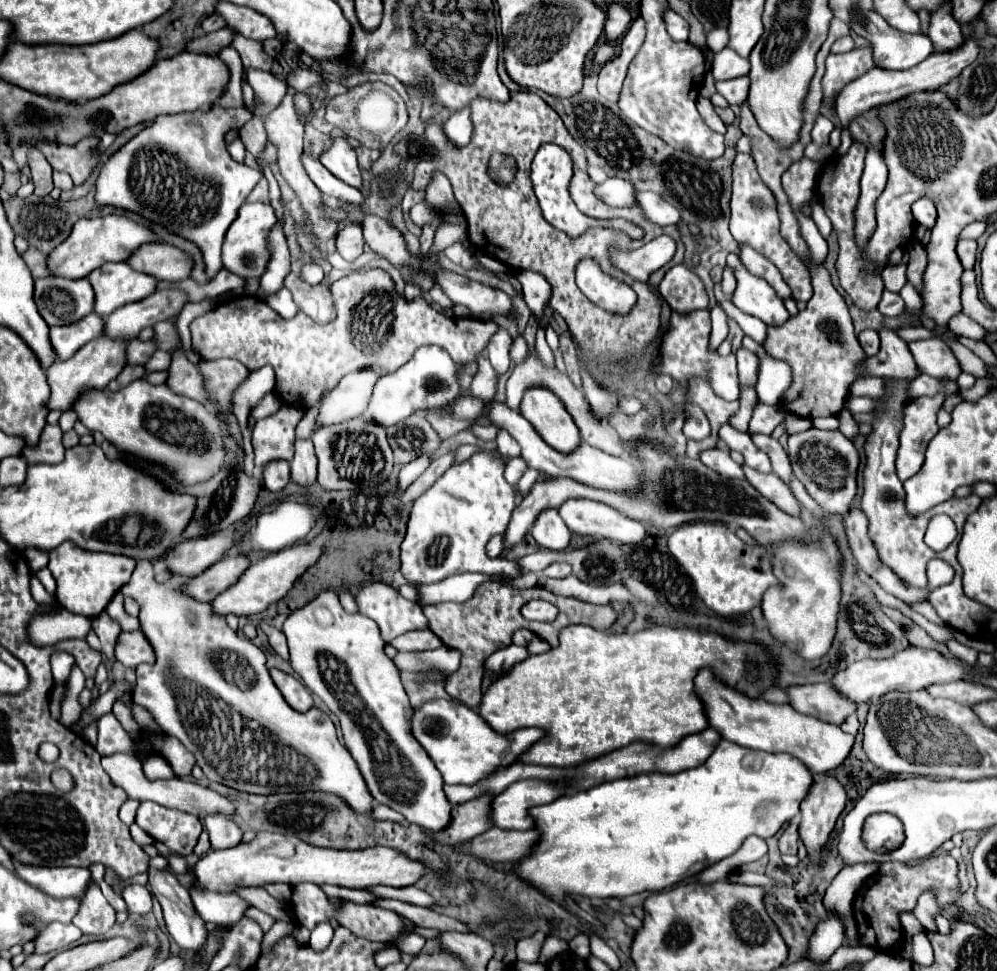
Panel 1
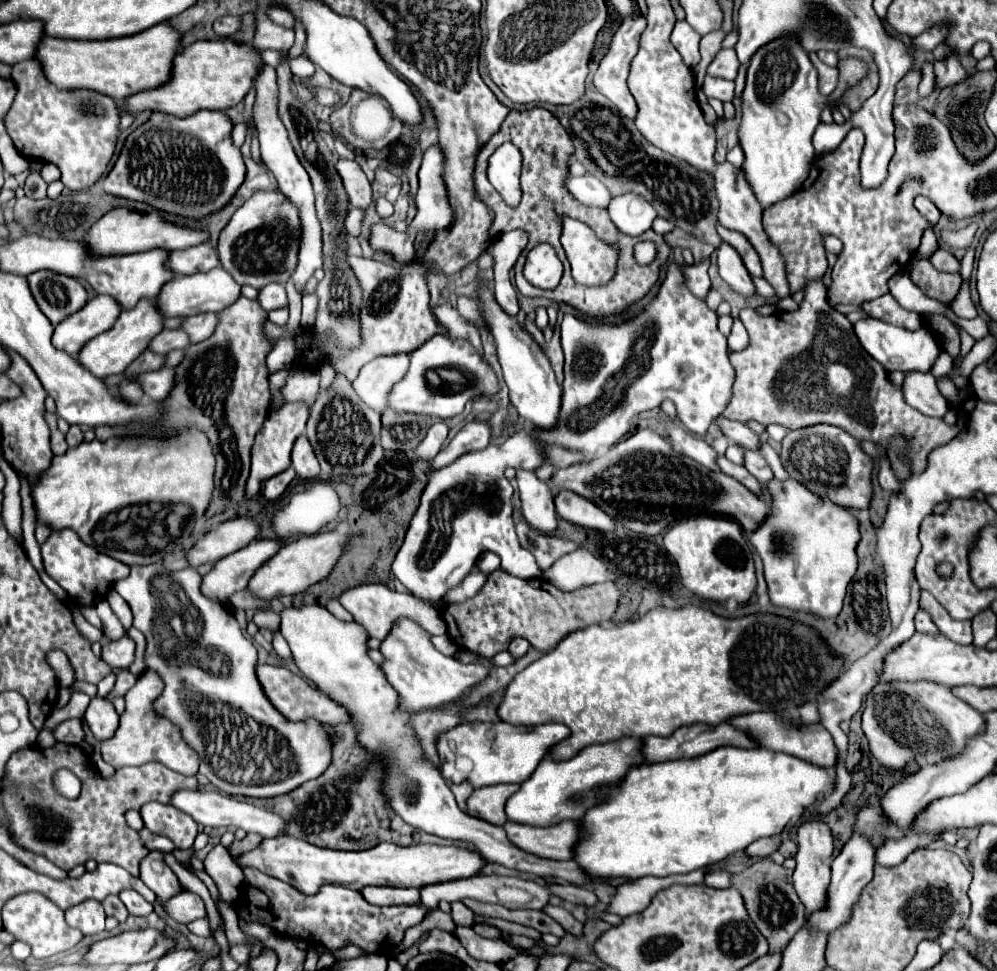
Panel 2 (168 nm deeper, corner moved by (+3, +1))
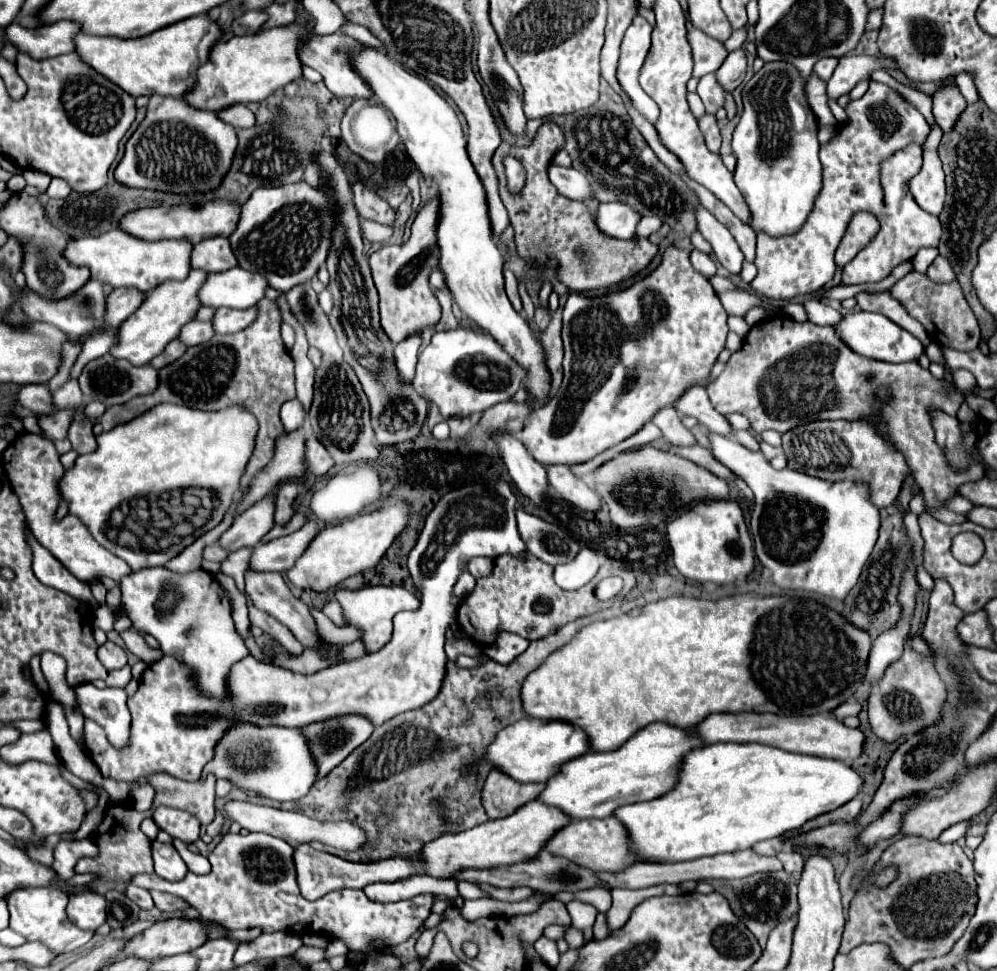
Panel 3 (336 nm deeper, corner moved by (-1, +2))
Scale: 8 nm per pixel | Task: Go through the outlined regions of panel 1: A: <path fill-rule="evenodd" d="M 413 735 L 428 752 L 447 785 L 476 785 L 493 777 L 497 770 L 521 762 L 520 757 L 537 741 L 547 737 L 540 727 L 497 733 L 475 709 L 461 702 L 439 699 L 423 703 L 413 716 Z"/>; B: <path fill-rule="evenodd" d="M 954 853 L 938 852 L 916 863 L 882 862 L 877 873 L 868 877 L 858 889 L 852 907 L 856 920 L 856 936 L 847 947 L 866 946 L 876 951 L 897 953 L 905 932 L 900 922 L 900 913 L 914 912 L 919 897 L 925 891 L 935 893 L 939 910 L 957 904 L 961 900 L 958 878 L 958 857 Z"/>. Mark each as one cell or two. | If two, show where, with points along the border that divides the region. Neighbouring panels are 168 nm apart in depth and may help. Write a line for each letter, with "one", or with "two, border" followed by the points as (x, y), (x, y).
A: one
B: one

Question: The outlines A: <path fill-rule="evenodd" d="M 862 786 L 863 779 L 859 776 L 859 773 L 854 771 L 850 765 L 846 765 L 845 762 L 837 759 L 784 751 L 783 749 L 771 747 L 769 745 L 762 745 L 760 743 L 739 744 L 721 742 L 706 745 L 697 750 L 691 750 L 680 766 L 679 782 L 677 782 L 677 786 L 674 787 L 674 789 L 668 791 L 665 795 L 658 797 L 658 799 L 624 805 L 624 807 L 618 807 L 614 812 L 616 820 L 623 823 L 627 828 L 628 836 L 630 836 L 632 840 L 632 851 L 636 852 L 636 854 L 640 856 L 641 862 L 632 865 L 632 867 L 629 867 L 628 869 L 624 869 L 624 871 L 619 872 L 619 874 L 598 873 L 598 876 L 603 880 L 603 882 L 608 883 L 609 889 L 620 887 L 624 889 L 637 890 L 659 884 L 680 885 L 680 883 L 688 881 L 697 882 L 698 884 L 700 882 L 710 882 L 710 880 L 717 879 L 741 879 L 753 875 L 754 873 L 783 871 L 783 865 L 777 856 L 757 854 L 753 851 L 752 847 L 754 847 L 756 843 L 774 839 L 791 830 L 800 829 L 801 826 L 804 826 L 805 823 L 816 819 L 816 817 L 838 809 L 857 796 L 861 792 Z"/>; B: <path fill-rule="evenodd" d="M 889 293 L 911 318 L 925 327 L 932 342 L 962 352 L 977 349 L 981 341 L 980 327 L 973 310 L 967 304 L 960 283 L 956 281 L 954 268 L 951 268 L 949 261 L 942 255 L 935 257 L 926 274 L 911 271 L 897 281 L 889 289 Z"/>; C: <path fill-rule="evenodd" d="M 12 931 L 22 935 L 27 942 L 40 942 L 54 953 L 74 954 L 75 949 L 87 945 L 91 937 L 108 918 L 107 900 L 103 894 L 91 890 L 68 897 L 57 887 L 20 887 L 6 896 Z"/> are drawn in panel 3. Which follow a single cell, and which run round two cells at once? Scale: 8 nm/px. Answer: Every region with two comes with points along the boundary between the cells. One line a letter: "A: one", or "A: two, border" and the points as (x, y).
A: two, border (751, 848), (705, 855), (685, 861), (641, 861)
B: two, border (926, 273), (937, 283), (955, 280)
C: two, border (69, 897), (65, 908), (67, 917), (80, 928), (91, 930), (94, 933)

